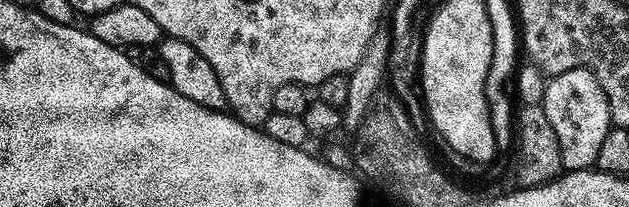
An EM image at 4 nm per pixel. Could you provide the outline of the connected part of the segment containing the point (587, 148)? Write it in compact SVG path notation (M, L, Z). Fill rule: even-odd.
M586 67L568 69L568 73L553 76L544 89L541 107L556 132L556 141L560 141L560 161L563 172L588 171L594 167L596 153L604 137L608 137L612 126L608 97L600 89L600 81Z

